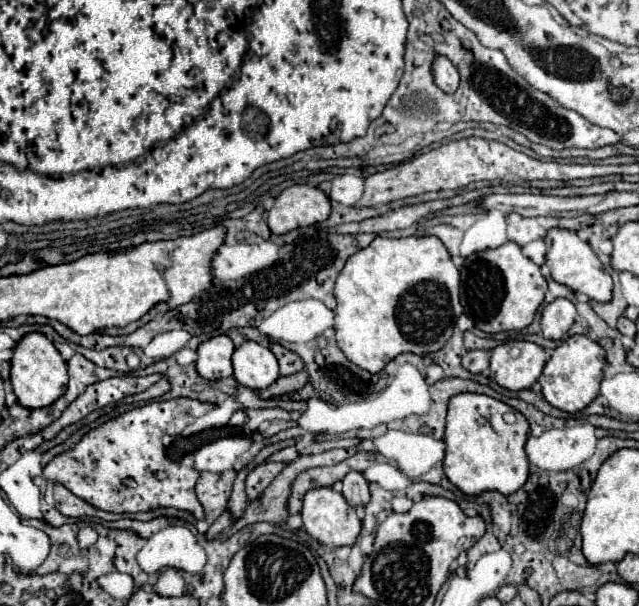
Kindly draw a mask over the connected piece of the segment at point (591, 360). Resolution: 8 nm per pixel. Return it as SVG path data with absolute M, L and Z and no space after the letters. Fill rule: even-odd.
M573 335L567 337L551 355L551 359L545 363L545 369L539 377L539 383L543 387L545 399L567 413L577 413L585 409L599 393L599 383L603 377L603 365L605 365L605 351L599 347L599 343L591 341L587 335Z

